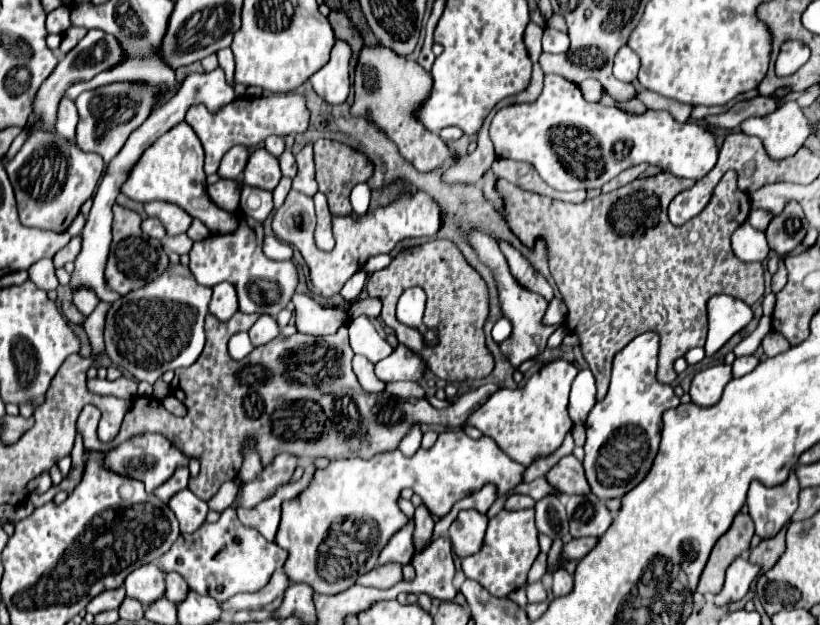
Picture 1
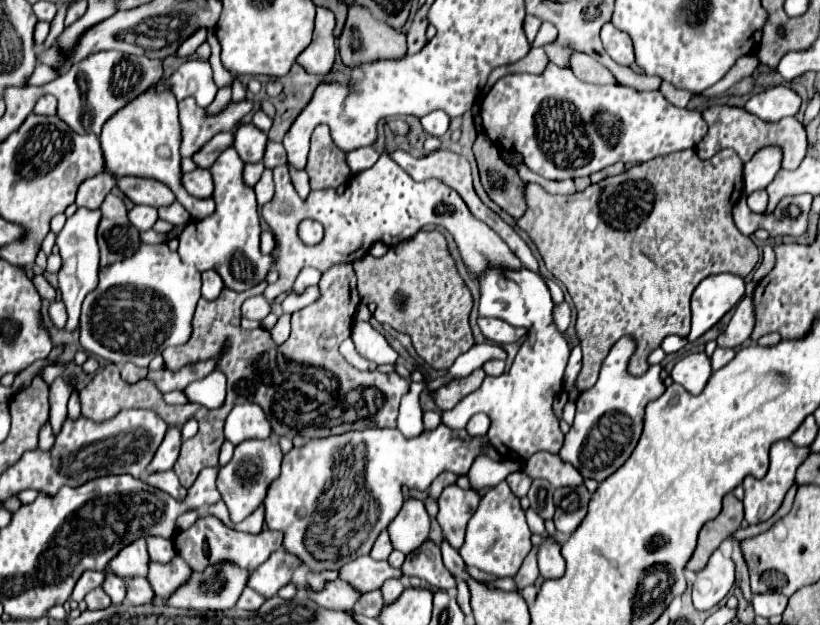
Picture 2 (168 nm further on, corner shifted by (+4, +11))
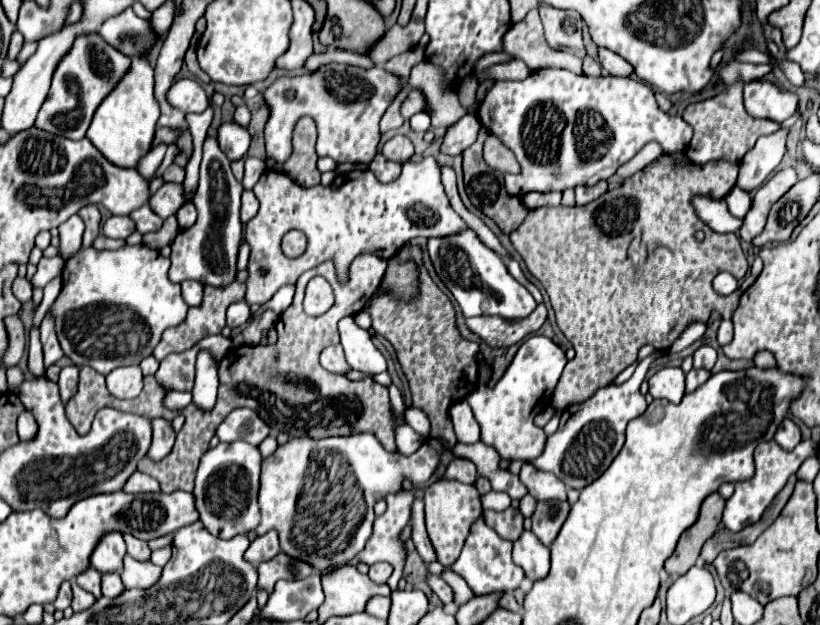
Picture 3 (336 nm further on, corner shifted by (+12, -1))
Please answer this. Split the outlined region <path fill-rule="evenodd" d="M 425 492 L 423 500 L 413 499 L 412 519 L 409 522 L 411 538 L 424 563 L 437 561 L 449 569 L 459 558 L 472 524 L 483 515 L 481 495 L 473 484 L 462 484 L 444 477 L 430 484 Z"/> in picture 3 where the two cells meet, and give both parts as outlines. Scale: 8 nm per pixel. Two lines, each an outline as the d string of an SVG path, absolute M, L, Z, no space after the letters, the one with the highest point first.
M444 477L430 484L425 492L423 502L429 541L436 550L437 562L449 569L459 558L472 524L483 515L481 495L473 484L462 484L460 481Z
M413 499L412 519L409 522L412 530L412 539L418 554L423 558L424 563L436 562L436 550L429 541L425 525L425 505L421 499Z

